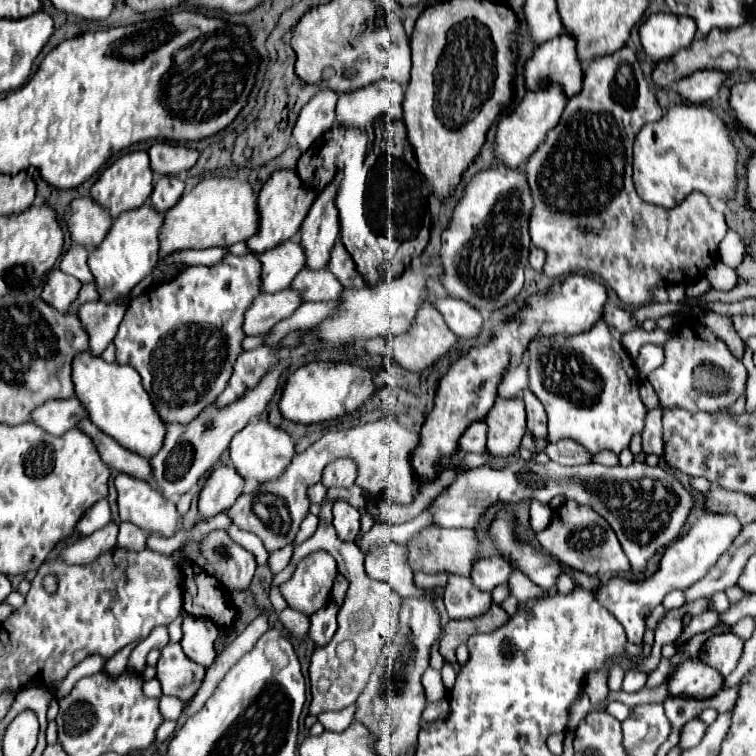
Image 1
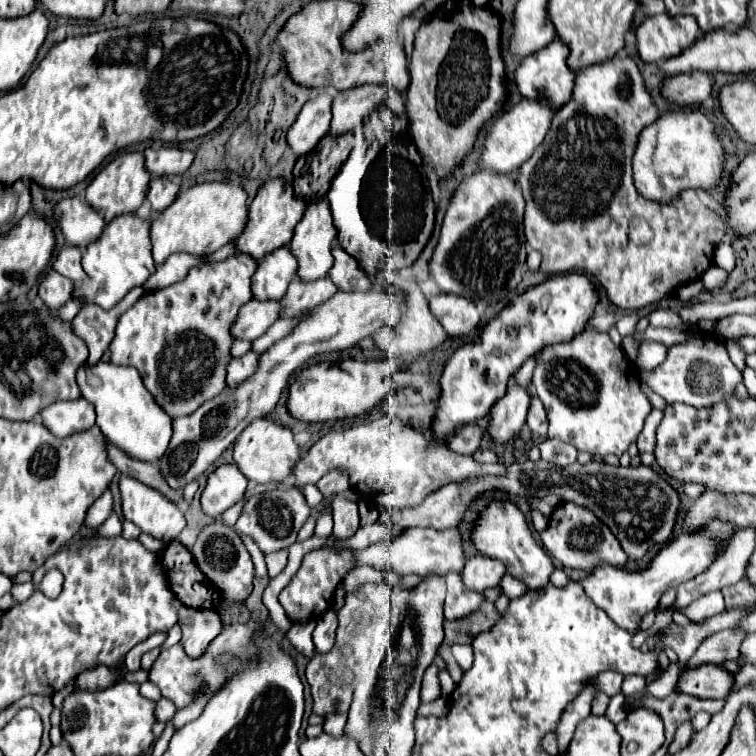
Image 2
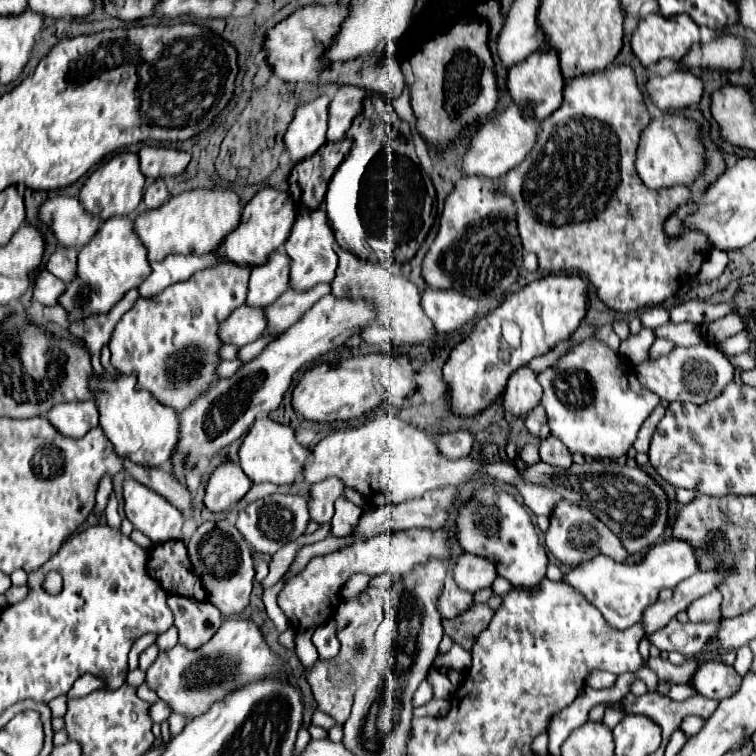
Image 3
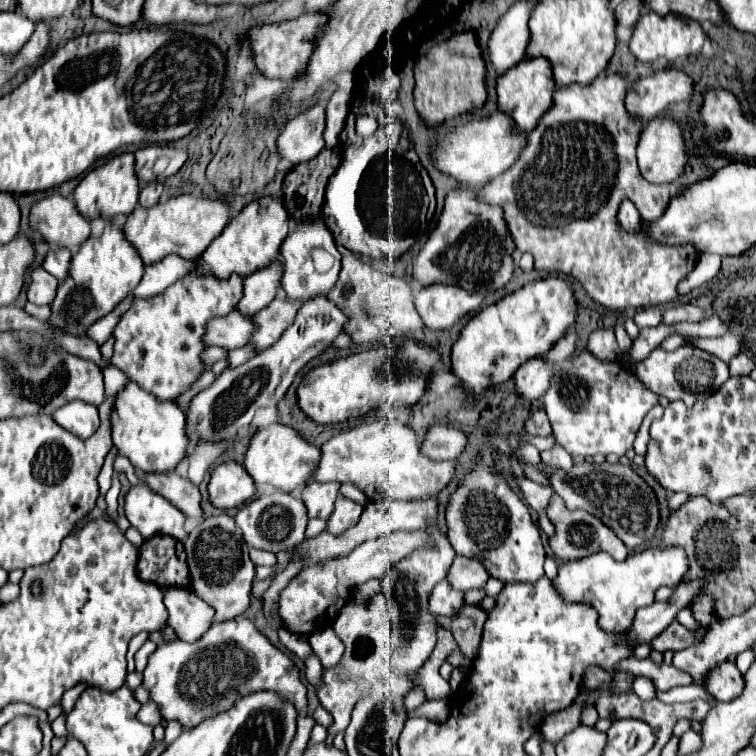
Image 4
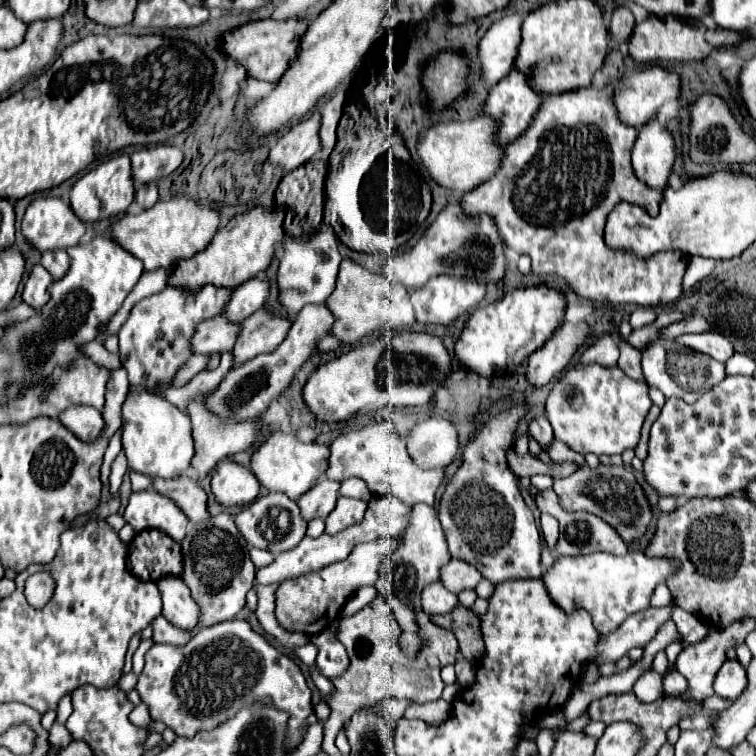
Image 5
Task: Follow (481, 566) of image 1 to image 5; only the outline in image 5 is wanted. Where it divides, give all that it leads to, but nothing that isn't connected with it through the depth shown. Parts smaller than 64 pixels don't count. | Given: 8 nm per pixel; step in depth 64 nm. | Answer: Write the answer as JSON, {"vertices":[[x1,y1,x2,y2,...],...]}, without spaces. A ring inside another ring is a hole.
{"vertices":[[456,558,450,560,440,572,440,582,444,584,444,588,448,588,454,594,474,588,480,580,482,580,482,576,474,566,466,564,462,560,456,560]]}

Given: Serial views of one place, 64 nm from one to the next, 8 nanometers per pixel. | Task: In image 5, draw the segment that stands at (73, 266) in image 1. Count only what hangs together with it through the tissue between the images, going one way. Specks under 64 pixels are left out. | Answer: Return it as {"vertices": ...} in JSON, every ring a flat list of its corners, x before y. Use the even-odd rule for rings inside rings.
{"vertices":[[52,250,52,252,44,252,42,254,42,262,40,264,52,274,54,280,60,280,70,268,70,258,68,258,66,250]]}

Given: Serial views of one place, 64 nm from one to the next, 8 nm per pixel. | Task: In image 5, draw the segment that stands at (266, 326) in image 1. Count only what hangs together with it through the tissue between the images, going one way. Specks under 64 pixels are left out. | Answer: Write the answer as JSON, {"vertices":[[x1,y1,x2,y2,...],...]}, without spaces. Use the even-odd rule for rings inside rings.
{"vertices":[[222,316,204,320,198,324,190,344,192,344,192,354,222,354,230,352,236,334,240,332,240,324,228,324]]}

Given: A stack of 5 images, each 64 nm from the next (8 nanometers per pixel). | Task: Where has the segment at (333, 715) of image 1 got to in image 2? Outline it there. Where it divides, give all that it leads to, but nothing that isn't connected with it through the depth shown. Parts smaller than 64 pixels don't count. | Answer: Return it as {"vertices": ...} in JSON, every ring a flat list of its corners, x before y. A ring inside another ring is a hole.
{"vertices":[[328,714,324,722,324,732,328,732,330,736,342,736,344,724,346,724,346,714]]}

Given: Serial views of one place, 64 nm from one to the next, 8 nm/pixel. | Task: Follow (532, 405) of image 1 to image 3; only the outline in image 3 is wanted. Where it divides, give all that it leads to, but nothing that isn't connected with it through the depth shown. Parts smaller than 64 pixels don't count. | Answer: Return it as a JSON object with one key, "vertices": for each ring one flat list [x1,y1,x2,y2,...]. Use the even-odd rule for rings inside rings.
{"vertices":[[538,404,528,416,526,416,526,428,532,436,544,440,550,436,550,428,548,428,548,420,546,420,546,412,544,408]]}

